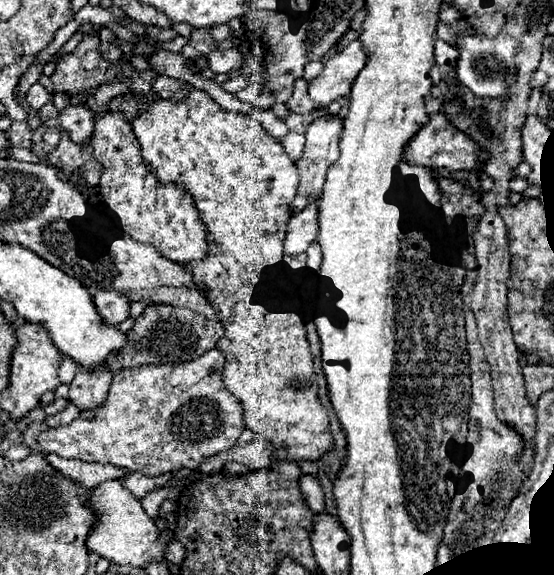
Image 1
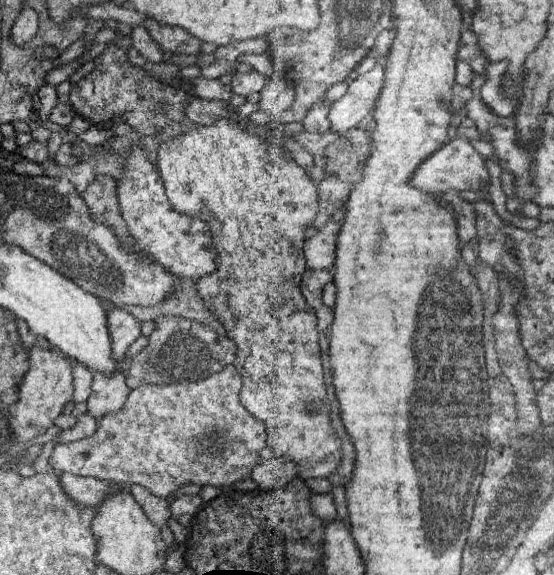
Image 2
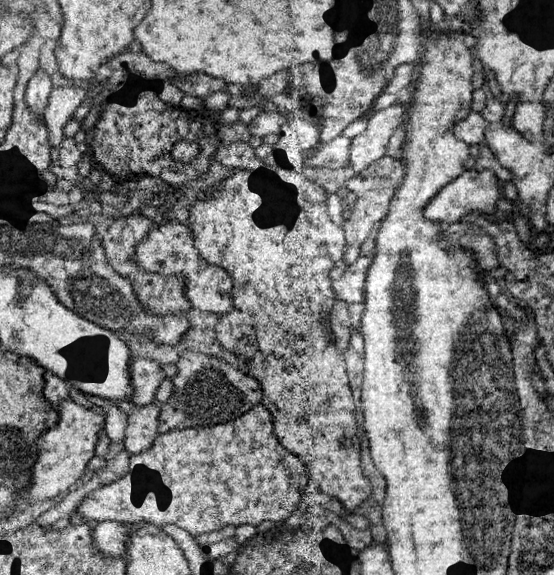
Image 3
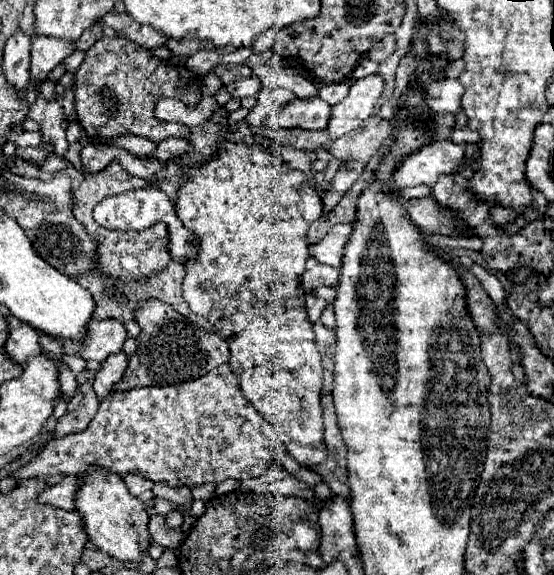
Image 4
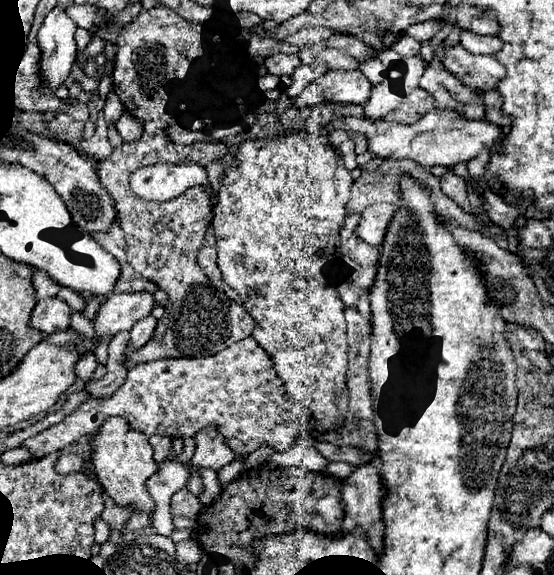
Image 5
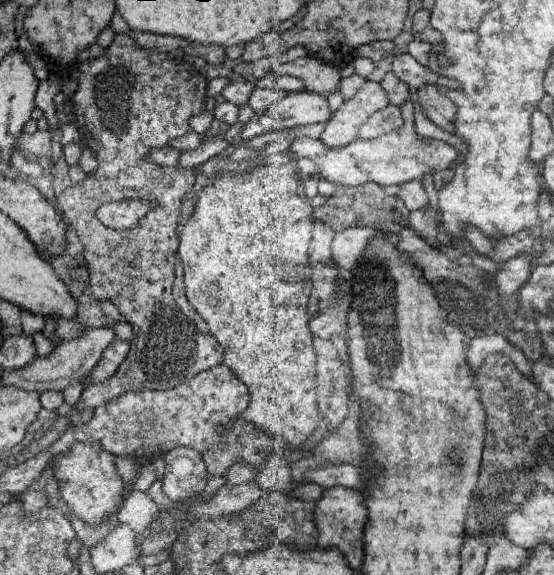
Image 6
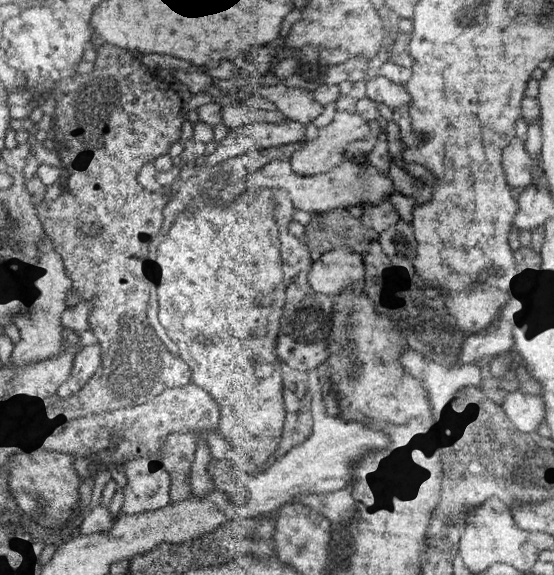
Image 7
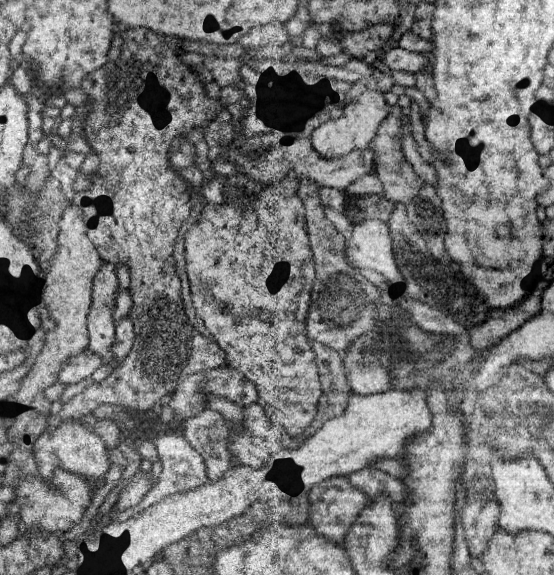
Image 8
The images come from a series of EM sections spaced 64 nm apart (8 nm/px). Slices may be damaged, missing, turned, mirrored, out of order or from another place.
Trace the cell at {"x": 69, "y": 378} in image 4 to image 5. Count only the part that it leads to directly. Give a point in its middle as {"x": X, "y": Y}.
{"x": 82, "y": 324}

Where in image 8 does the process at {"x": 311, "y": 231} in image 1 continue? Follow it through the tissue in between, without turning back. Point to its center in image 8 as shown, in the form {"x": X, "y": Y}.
{"x": 371, "y": 246}

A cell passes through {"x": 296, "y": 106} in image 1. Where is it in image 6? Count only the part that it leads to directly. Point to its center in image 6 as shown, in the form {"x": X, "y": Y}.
{"x": 295, "y": 110}

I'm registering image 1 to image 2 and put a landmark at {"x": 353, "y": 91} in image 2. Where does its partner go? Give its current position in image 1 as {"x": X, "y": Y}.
{"x": 332, "y": 69}

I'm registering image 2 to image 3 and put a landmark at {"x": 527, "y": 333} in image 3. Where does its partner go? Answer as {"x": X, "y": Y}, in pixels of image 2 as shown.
{"x": 498, "y": 305}

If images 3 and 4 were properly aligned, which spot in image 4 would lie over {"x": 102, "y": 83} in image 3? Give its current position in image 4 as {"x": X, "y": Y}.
{"x": 85, "y": 36}

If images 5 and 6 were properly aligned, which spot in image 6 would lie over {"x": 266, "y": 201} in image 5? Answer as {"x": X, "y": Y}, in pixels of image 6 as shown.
{"x": 231, "y": 228}

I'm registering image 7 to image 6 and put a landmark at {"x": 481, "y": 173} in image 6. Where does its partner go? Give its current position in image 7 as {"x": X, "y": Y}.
{"x": 455, "y": 202}

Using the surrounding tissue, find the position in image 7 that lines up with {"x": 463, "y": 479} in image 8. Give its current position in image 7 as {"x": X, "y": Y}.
{"x": 426, "y": 507}

